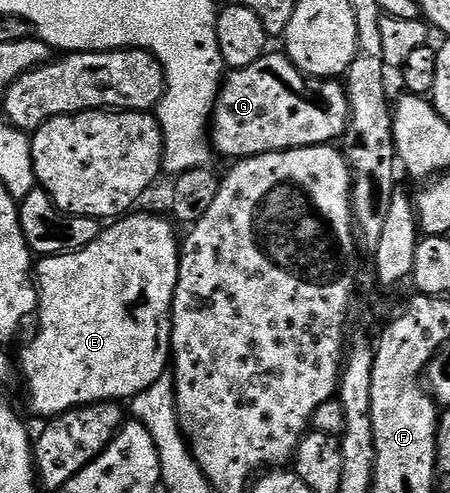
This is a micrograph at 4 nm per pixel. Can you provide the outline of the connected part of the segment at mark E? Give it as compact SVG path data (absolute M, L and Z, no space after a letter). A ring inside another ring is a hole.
M130 212L128 215L114 220L110 227L102 228L101 233L85 249L74 253L64 253L58 257L43 257L35 265L35 288L39 298L39 308L35 314L35 322L41 330L37 333L34 341L29 341L19 353L19 373L23 378L23 385L29 388L29 409L38 413L44 419L58 417L60 413L66 413L77 409L81 405L96 405L99 401L124 402L139 395L139 391L147 391L155 379L166 376L171 365L171 327L173 326L173 296L177 286L179 275L179 263L181 254L179 252L179 237L173 234L174 226L168 220L156 217L153 213Z

